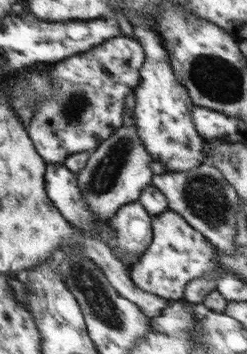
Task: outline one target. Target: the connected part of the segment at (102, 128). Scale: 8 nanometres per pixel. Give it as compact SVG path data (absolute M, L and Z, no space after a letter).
M125 35L117 36L92 47L89 51L72 55L49 68L55 86L54 99L49 96L40 104L31 121L31 135L37 143L37 153L47 163L63 164L71 155L84 151L94 151L107 138L111 138L123 123L123 109L131 99L129 93L135 91L142 81L141 69L147 59L143 45Z

